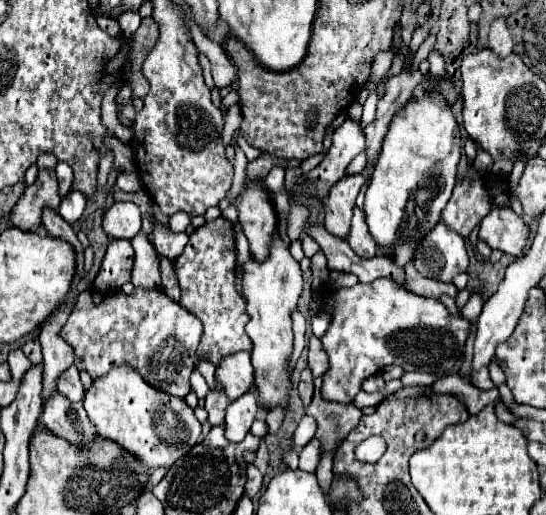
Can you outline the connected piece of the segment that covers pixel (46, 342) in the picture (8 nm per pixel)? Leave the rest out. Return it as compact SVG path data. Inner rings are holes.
M76 276L76 278L74 278L74 284L72 284L72 290L70 290L70 294L68 294L68 298L66 298L66 302L58 308L58 312L52 314L50 322L46 322L46 324L42 326L42 330L40 330L40 346L42 346L42 356L44 356L44 362L42 362L42 364L44 364L44 372L42 372L42 398L44 398L44 402L46 402L46 398L50 396L50 390L56 390L56 382L58 382L60 374L62 374L64 370L68 370L68 368L72 366L72 362L74 362L74 350L60 338L60 328L62 328L62 324L66 322L70 310L74 308L74 292L76 292L78 282L80 282L80 278Z

